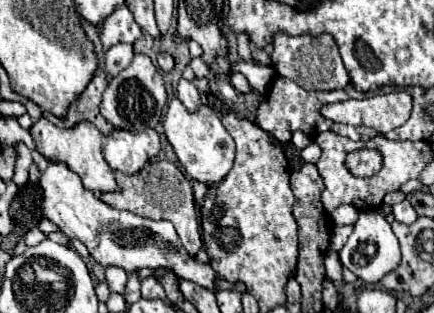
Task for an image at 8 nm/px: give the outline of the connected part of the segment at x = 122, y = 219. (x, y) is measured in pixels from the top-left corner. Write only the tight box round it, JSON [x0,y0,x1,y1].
[41,162,217,290]

